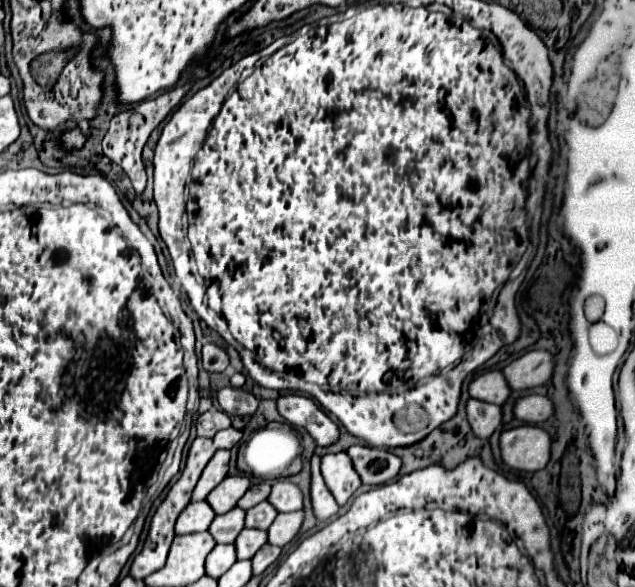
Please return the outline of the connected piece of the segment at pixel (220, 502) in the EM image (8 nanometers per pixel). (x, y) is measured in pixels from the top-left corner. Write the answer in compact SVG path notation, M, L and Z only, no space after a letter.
M226 476L224 482L220 482L208 494L206 500L216 514L224 514L236 506L236 502L242 498L248 486L250 486L250 480L246 476Z

